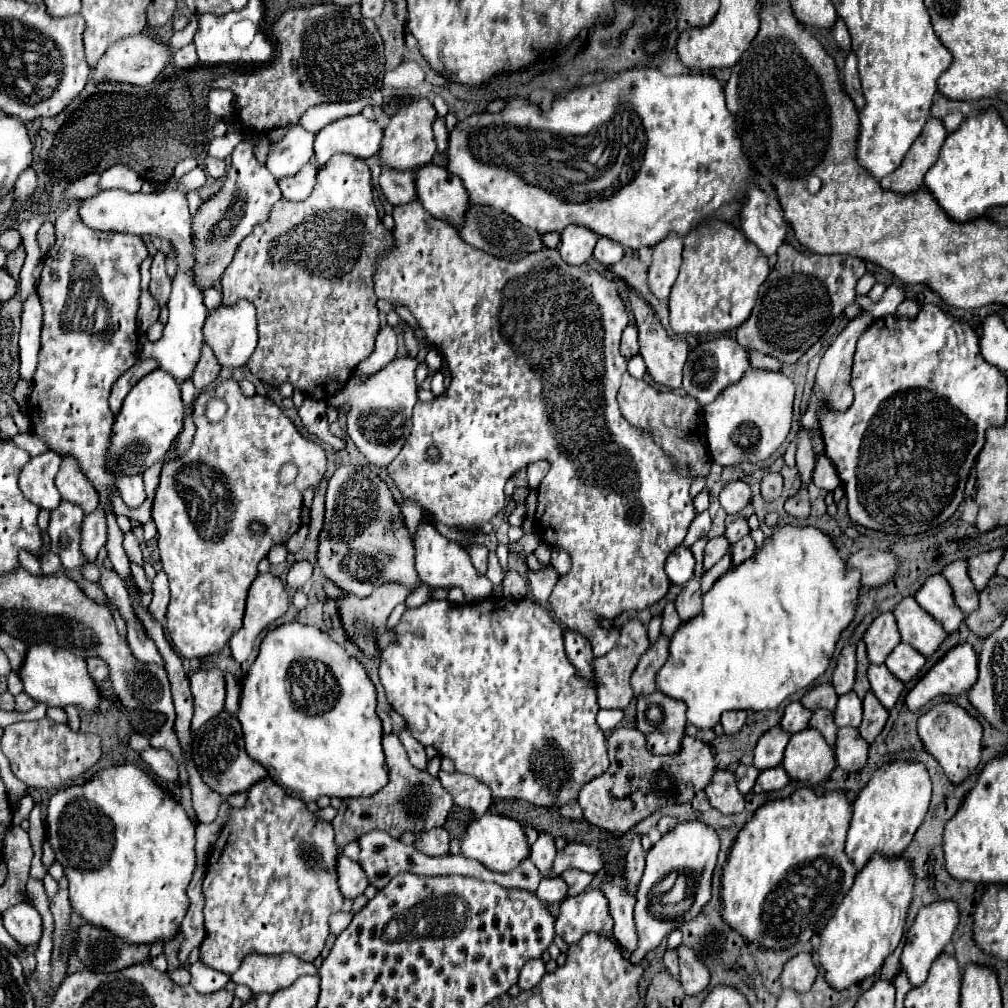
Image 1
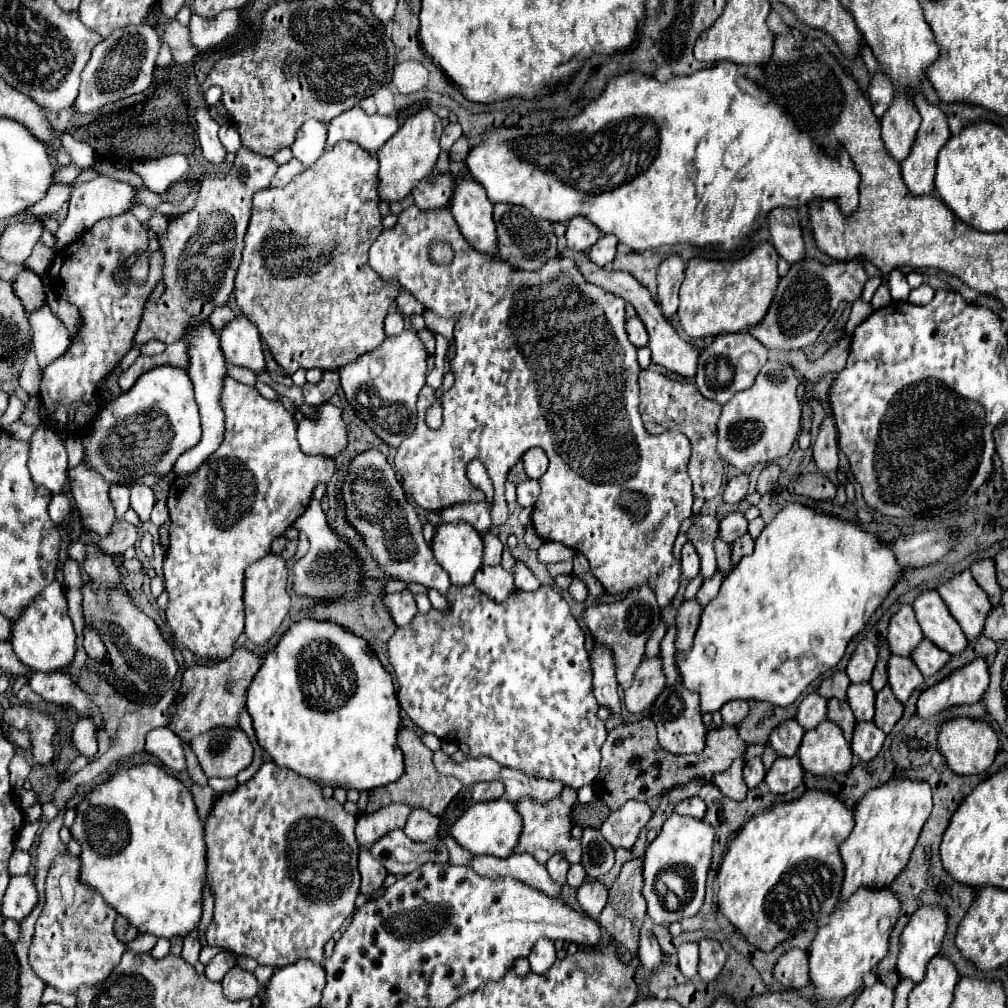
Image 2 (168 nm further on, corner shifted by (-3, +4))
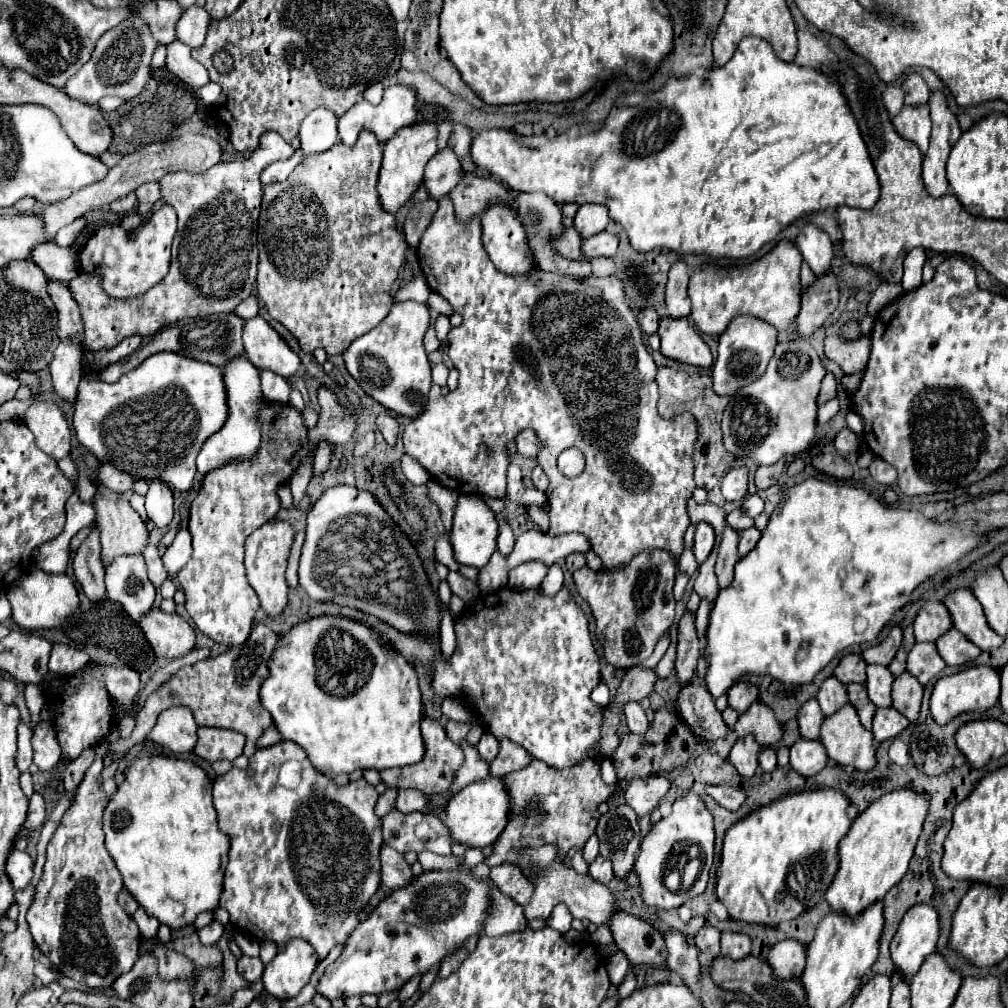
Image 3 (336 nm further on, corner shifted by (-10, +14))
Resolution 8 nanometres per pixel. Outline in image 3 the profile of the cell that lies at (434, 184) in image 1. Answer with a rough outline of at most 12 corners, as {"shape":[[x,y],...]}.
{"shape":[[508,202],[480,216],[484,248],[500,272],[534,270],[524,228]]}

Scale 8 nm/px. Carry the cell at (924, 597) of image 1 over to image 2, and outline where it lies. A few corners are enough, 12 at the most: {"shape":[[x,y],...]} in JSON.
{"shape":[[965,570],[937,592],[975,642],[993,606]]}

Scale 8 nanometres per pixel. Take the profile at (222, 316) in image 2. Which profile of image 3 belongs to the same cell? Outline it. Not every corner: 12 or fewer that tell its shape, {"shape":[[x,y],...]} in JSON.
{"shape":[[250,296],[234,314],[250,320],[258,314],[258,300]]}

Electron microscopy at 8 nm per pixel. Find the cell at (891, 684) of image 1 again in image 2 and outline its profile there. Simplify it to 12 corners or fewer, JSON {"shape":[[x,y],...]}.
{"shape":[[891,656],[887,672],[903,702],[925,680],[915,662]]}

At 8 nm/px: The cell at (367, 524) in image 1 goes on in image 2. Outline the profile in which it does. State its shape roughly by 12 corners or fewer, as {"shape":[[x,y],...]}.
{"shape":[[379,450],[351,462],[349,522],[391,578],[449,592]]}

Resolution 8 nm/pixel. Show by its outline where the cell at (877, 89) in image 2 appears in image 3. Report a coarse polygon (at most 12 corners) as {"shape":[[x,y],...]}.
{"shape":[[920,74],[906,76],[904,104],[926,104],[930,90]]}

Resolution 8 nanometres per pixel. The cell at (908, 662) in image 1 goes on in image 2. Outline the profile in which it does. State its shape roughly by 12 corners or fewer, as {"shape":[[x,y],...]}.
{"shape":[[923,640],[913,662],[923,676],[937,674],[951,654]]}

